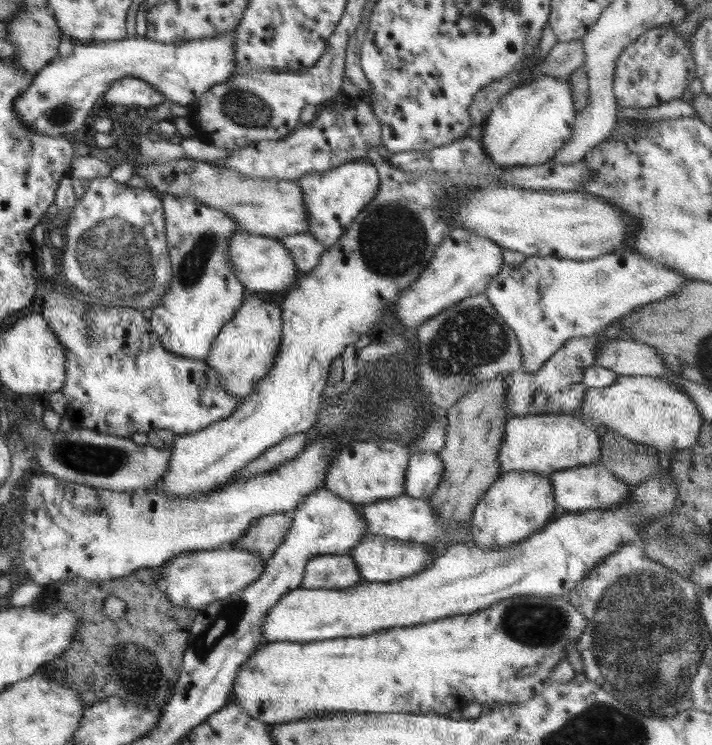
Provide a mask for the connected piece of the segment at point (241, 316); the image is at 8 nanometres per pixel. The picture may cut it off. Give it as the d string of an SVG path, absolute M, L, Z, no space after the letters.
M253 294L250 298L246 298L242 302L242 306L236 311L232 320L228 321L220 329L218 335L212 343L212 348L206 356L205 361L216 370L222 379L222 387L241 398L245 398L255 392L256 384L260 382L272 370L276 356L281 344L282 338L282 312L281 305L270 300L263 300L257 294Z

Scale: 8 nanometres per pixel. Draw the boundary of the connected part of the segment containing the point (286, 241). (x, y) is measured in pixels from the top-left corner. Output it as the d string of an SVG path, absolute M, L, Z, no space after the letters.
M310 233L284 236L280 241L290 251L296 268L305 272L311 271L318 264L322 253L327 251Z

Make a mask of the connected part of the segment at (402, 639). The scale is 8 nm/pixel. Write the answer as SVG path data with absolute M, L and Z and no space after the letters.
M567 595L560 596L512 596L492 604L490 608L484 608L478 612L444 617L424 624L410 625L410 627L395 627L384 632L373 633L358 637L347 637L340 639L322 640L312 643L288 643L288 642L263 642L253 656L250 656L240 671L237 672L232 684L234 700L248 715L269 725L282 724L299 719L312 719L322 717L324 713L331 711L357 711L366 713L436 713L439 715L449 714L454 709L461 709L466 705L476 702L482 705L502 706L503 704L523 704L534 696L540 695L544 687L550 684L549 677L556 664L567 659L569 650L575 648L575 643L586 628L586 618L578 608L570 604Z

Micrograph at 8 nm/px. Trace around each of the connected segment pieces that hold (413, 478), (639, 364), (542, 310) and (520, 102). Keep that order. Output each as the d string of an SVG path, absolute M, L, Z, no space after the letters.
M412 453L405 472L404 494L419 499L428 498L435 492L443 474L444 461L439 453Z
M628 338L604 340L595 364L624 376L662 377L670 372L656 348Z
M628 246L590 260L565 259L558 256L530 256L520 266L510 268L502 264L500 272L492 278L484 295L496 312L512 328L520 350L524 374L534 374L564 343L574 337L592 336L616 319L627 315L636 307L666 299L689 282L688 275L662 263L644 259L632 253Z
M538 76L532 83L515 87L498 101L481 124L484 130L479 141L481 148L498 171L545 164L570 140L574 113L570 81Z

